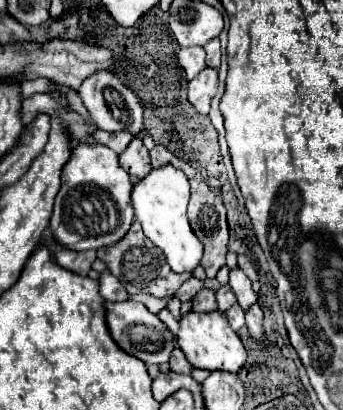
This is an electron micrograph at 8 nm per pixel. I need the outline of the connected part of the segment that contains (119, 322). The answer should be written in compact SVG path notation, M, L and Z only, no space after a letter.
M114 301L104 303L106 309L106 327L110 331L110 337L116 341L116 345L126 351L128 355L144 361L146 365L160 365L168 363L168 355L174 349L174 335L168 331L168 327L152 315L142 303L136 301Z

